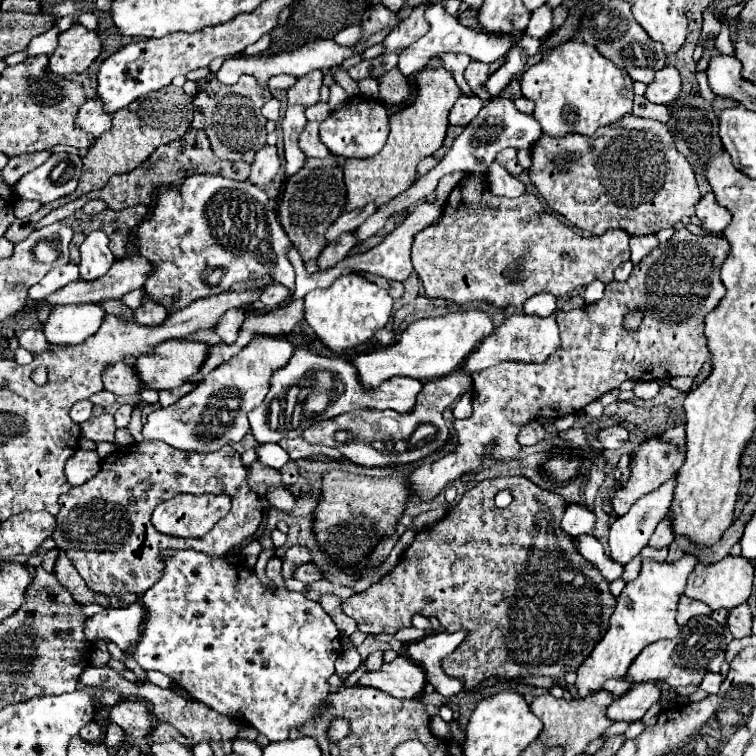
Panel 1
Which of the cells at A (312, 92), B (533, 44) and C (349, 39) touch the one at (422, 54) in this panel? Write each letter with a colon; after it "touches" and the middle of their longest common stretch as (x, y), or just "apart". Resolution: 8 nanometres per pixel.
A: apart
B: touches (517, 40)
C: apart

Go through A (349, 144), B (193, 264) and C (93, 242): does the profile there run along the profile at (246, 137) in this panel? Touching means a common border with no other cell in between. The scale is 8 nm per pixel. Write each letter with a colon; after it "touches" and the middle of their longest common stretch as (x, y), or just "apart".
A: apart
B: touches (256, 153)
C: apart

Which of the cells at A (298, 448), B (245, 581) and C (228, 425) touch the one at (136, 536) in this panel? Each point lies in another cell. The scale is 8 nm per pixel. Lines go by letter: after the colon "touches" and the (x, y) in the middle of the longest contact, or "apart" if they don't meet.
A: apart
B: touches (199, 551)
C: touches (189, 451)

